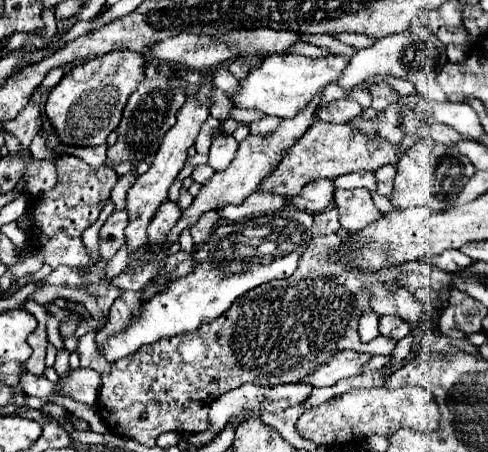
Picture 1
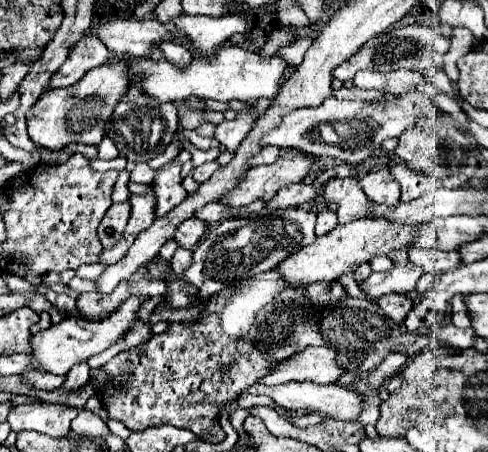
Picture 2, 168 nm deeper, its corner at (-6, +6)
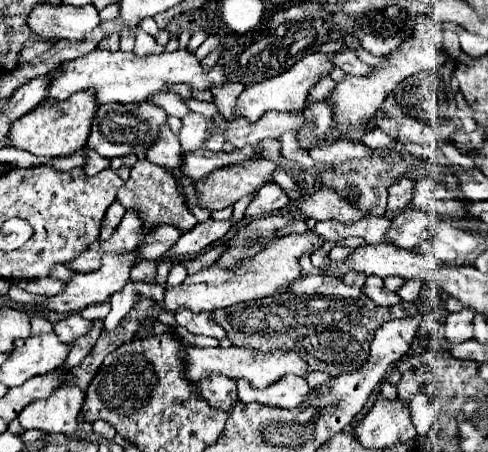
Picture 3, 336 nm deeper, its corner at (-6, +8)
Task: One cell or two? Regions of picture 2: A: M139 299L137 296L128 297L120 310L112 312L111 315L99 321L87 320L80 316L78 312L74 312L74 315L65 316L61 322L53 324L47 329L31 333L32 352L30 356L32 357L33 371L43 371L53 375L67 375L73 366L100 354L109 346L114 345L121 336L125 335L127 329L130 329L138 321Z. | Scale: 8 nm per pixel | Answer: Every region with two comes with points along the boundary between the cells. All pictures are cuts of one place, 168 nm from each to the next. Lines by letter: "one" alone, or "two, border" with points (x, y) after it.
A: one

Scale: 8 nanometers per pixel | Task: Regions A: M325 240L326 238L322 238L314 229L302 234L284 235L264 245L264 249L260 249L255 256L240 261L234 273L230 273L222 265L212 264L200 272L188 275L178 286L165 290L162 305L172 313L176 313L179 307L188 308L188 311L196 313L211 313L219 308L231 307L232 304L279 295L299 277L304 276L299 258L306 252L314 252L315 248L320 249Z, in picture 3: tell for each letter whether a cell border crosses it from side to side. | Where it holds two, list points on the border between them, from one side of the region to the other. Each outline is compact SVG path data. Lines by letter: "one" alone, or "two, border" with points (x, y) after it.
A: one

